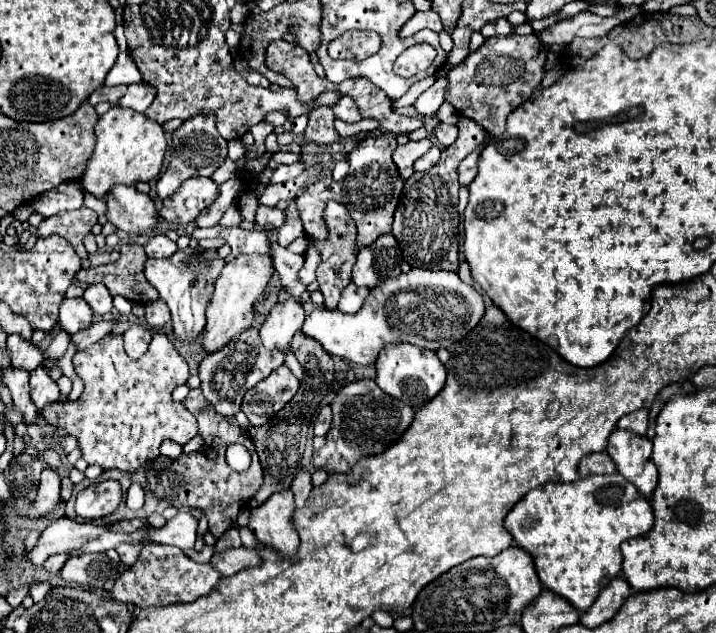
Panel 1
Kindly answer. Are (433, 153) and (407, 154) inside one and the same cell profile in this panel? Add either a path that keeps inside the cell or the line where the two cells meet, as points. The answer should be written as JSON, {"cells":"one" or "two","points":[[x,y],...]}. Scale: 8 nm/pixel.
{"cells":"two","points":[[414,172],[414,162],[419,157],[425,155],[434,145]]}

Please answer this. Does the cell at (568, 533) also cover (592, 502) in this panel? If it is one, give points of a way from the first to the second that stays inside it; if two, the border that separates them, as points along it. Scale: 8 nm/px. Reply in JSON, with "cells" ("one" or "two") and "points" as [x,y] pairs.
{"cells":"one","points":[[573,517],[589,502]]}

